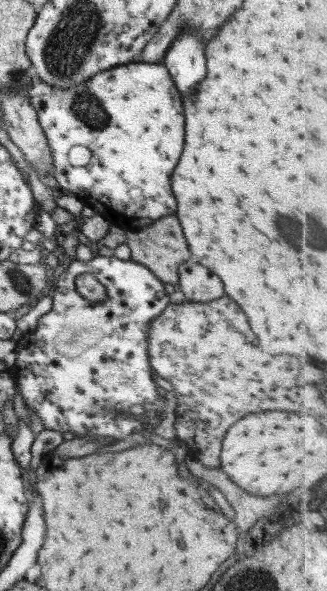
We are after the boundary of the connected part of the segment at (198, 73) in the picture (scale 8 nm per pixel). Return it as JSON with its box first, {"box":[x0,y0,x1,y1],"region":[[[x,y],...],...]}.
{"box":[162,28,204,94],"region":[[[186,28],[165,50],[162,63],[182,94],[204,78],[204,49],[203,42]]]}

